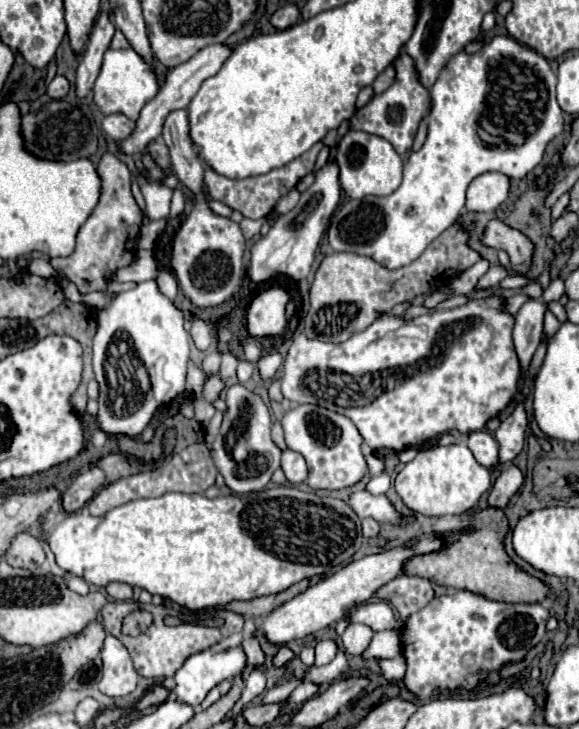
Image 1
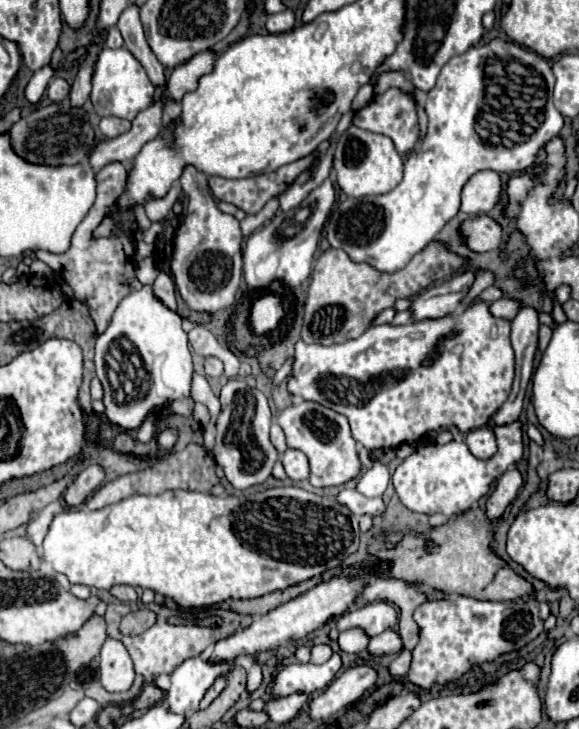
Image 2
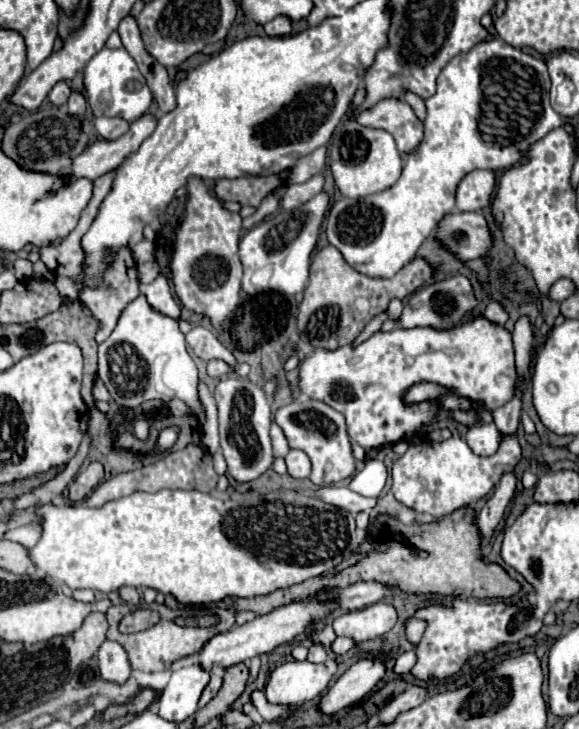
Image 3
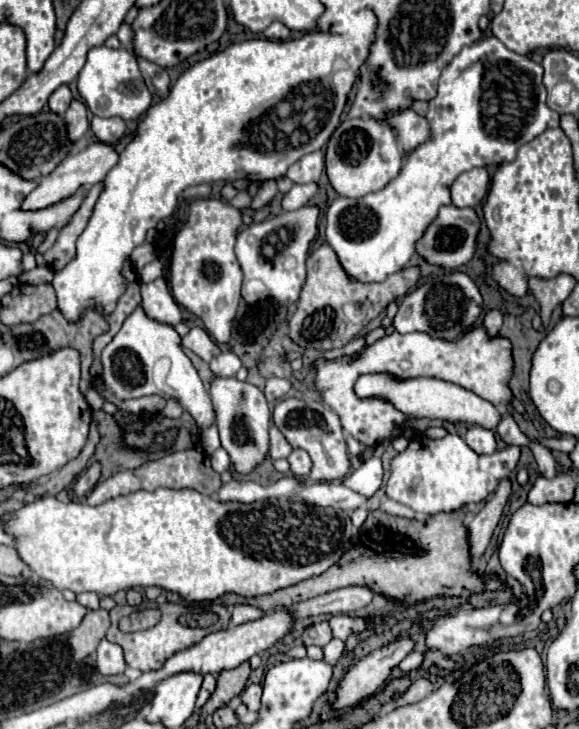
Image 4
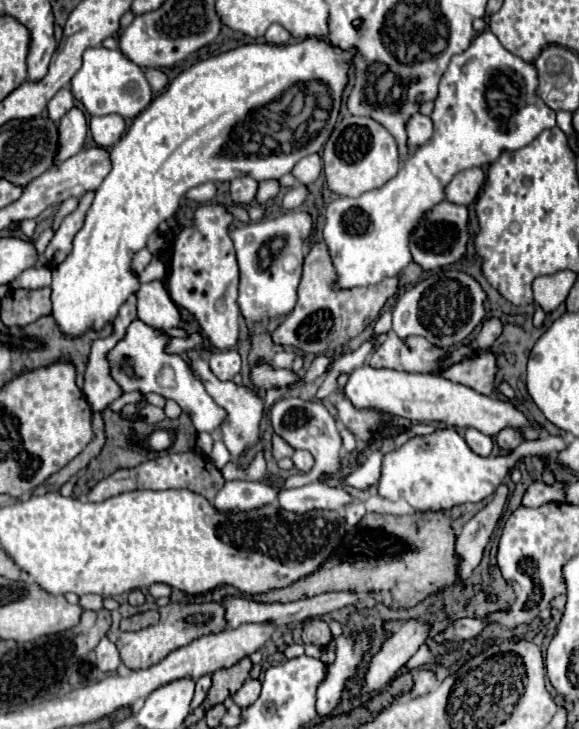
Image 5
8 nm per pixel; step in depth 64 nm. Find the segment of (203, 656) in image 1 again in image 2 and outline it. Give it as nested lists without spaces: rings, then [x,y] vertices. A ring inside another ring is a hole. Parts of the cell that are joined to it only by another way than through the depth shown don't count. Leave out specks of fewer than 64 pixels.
[[[192,656],[184,660],[170,676],[172,686],[166,692],[164,702],[174,712],[196,712],[204,692],[218,676],[226,676],[234,666],[236,660],[228,660],[228,664],[208,664],[208,658],[204,656]]]

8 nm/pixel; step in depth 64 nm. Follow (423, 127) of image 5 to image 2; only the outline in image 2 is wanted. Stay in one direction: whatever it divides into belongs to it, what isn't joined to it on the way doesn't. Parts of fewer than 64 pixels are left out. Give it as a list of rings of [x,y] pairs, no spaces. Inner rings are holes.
[[[388,88],[384,94],[378,94],[372,98],[370,104],[366,104],[362,110],[358,110],[354,114],[352,120],[354,126],[368,130],[368,132],[376,132],[376,134],[384,134],[388,136],[398,154],[406,156],[418,142],[418,114],[416,114],[416,96],[414,94],[406,94],[400,88]]]

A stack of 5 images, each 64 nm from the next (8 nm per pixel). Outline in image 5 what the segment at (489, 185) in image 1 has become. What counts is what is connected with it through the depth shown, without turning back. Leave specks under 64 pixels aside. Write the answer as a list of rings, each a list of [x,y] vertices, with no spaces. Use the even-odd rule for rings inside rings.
[[[470,168],[464,172],[458,172],[452,182],[446,186],[446,200],[462,206],[470,206],[476,202],[482,186],[484,186],[486,174],[482,168]]]

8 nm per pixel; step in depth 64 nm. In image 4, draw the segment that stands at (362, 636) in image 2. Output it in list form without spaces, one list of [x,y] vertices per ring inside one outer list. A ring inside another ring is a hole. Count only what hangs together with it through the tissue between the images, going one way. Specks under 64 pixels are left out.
[[[332,638],[332,642],[324,646],[324,660],[328,664],[336,664],[336,660],[342,656],[342,652],[344,652],[344,642]]]

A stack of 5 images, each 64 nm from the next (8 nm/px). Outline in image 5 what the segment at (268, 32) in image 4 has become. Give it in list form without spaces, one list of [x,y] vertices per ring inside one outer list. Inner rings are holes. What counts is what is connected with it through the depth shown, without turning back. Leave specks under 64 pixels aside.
[[[272,24],[266,34],[264,34],[268,44],[286,44],[290,40],[290,32],[286,28],[282,28],[280,24]]]

